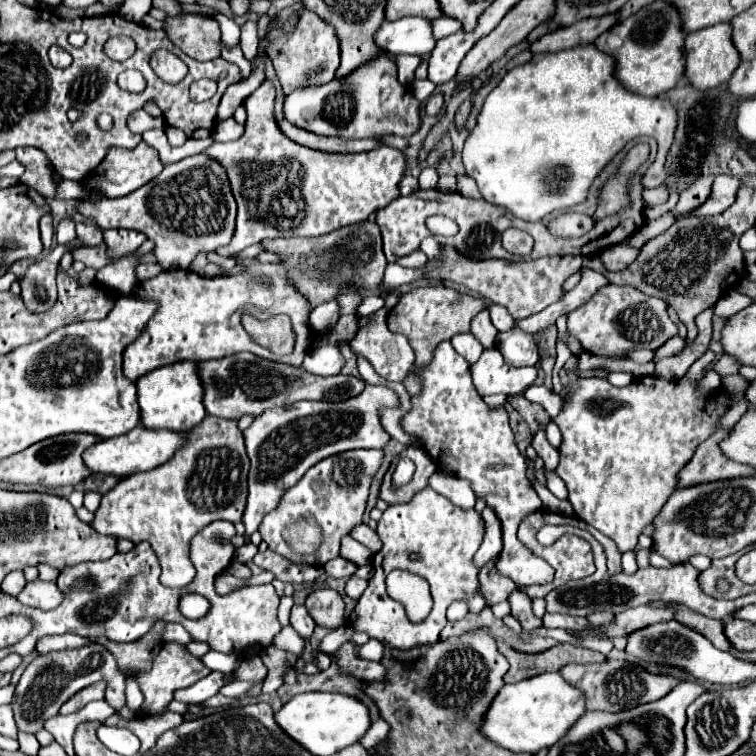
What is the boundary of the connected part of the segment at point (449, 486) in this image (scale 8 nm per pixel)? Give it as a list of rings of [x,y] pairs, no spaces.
[[[430,476],[428,478],[428,486],[436,492],[442,492],[444,496],[448,496],[454,504],[458,504],[460,508],[472,508],[476,502],[476,494],[470,488],[470,482],[462,480],[462,478],[448,478],[448,476]]]

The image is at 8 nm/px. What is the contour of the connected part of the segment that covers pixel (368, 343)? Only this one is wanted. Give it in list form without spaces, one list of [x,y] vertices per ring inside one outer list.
[[[380,308],[378,312],[370,314],[366,326],[362,326],[358,330],[356,338],[350,342],[350,348],[354,354],[362,354],[382,378],[392,380],[392,382],[400,382],[414,368],[414,350],[408,344],[406,336],[388,330],[386,316],[388,316],[388,308]]]

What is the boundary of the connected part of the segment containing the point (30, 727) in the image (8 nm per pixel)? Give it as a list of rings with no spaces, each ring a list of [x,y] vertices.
[[[88,644],[82,648],[74,650],[60,650],[60,652],[50,652],[50,654],[38,654],[28,668],[24,670],[16,694],[12,700],[12,710],[14,718],[18,724],[18,730],[32,732],[36,734],[40,730],[40,722],[48,720],[58,714],[60,706],[72,698],[78,690],[94,684],[96,680],[106,680],[107,689],[105,700],[116,710],[120,710],[126,704],[125,696],[125,676],[118,674],[118,664],[112,656],[112,652],[102,646],[102,644]]]

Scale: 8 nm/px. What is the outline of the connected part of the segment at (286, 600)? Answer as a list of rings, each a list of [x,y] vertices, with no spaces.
[[[282,596],[280,598],[280,606],[278,606],[278,622],[282,624],[282,626],[286,626],[288,624],[288,620],[290,620],[290,608],[292,608],[292,598],[290,596]]]

